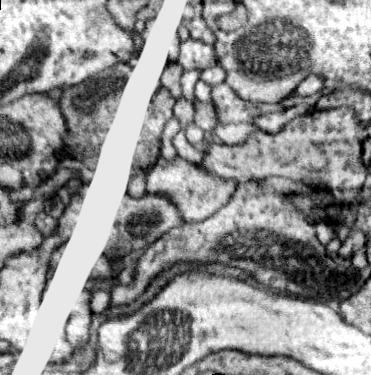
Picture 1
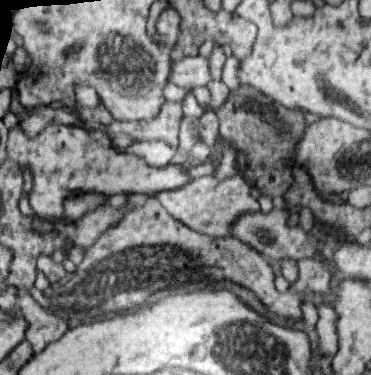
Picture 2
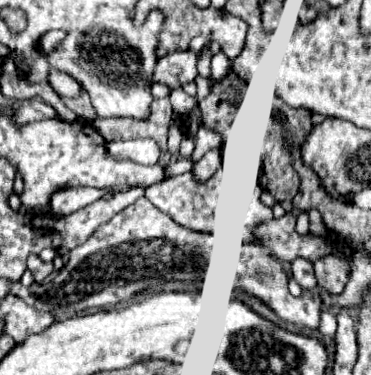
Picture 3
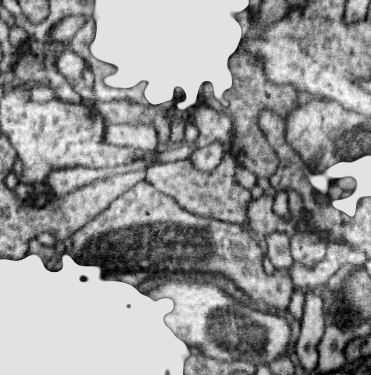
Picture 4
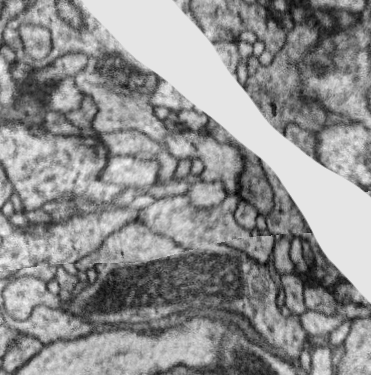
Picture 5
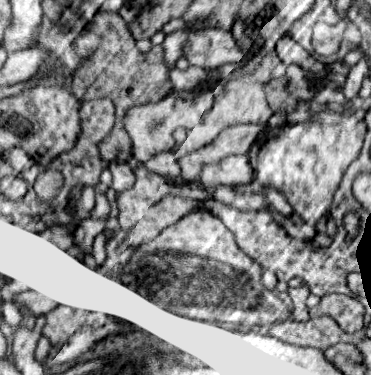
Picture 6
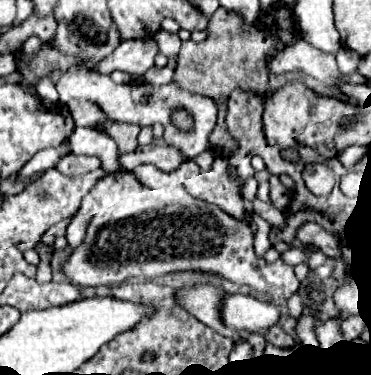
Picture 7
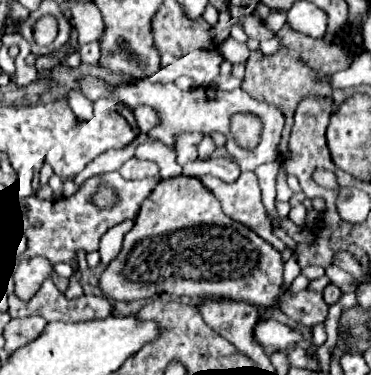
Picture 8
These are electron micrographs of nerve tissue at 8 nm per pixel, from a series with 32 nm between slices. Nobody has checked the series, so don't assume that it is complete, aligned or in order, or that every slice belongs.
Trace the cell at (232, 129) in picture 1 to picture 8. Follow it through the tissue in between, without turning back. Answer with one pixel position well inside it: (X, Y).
(148, 148)

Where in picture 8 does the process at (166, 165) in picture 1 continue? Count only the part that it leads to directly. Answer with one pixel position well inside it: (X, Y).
(242, 201)

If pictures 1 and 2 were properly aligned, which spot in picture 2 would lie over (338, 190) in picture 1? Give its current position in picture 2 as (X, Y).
(58, 211)

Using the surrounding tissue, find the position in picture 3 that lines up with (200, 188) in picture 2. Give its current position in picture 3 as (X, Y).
(186, 183)

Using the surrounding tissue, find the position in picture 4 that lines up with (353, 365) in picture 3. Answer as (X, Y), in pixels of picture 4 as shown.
(320, 342)

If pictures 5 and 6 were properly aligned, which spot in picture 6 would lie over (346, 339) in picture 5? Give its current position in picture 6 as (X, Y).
(1, 313)

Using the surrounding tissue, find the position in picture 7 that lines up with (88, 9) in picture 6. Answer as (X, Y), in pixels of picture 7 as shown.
(253, 2)

